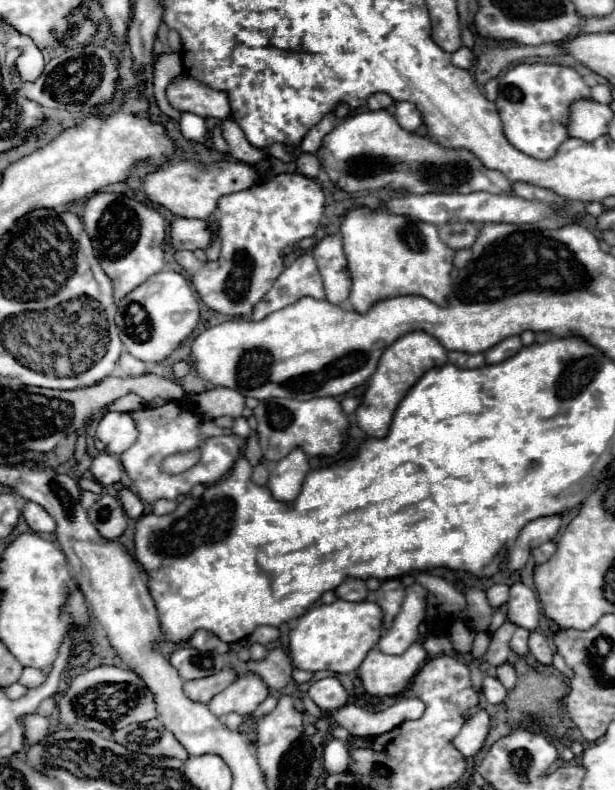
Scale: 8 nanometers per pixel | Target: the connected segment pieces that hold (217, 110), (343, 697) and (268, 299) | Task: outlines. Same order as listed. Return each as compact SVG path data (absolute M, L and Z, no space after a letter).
M180 74L166 88L168 102L178 112L192 112L202 118L218 118L226 120L232 116L230 100L224 92L212 90L208 84L194 80L188 74Z
M328 676L328 678L314 682L306 694L322 710L338 710L348 702L348 692L334 676Z
M310 252L300 254L274 282L270 292L254 306L252 320L262 320L262 316L268 316L270 312L284 308L286 304L292 304L294 300L302 296L312 298L324 298L324 286L322 276L318 272L316 260Z

